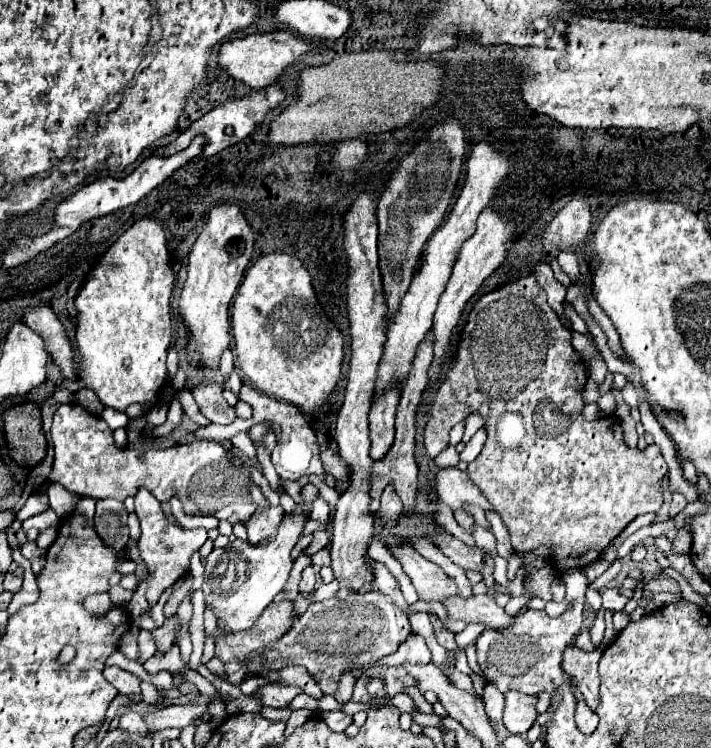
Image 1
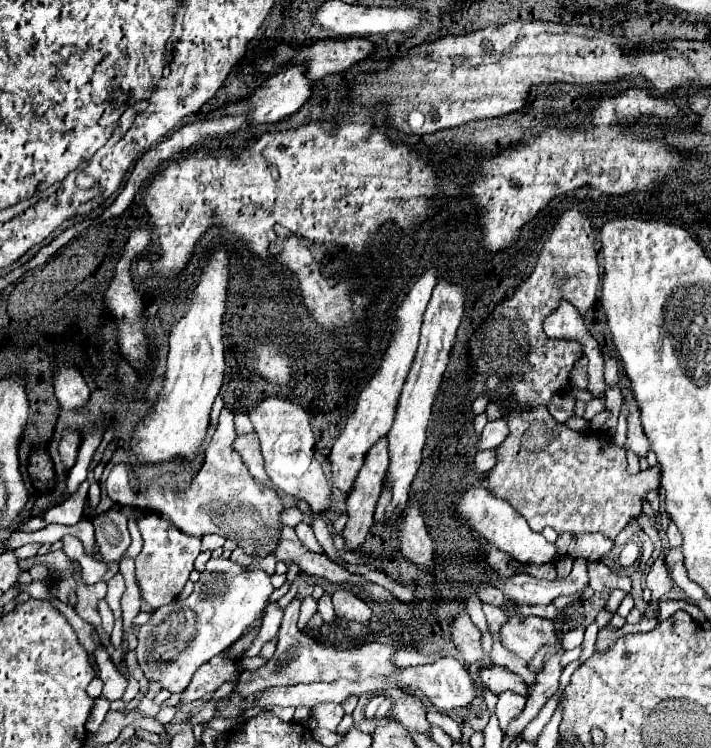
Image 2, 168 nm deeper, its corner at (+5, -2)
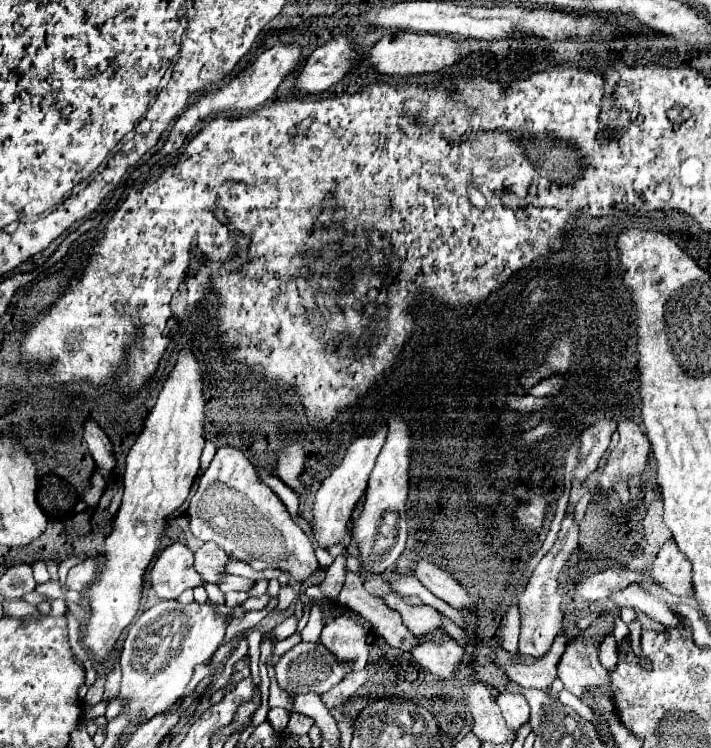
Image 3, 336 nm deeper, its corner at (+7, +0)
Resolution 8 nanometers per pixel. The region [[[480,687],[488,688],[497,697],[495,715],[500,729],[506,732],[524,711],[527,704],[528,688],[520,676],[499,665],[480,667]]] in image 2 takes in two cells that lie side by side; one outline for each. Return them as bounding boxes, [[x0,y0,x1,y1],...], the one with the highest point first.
[[478,666,528,696],[495,691,527,732]]

